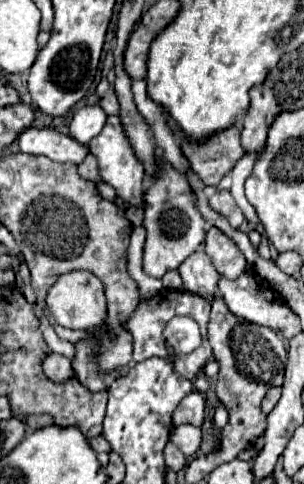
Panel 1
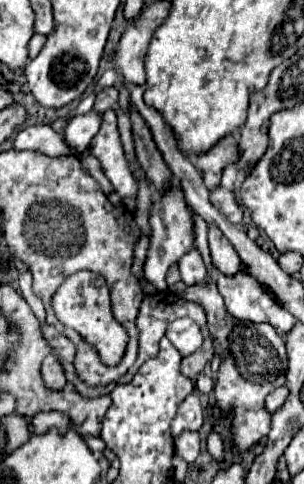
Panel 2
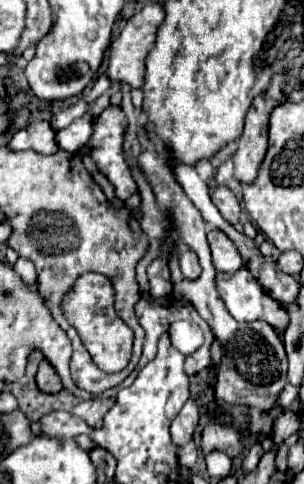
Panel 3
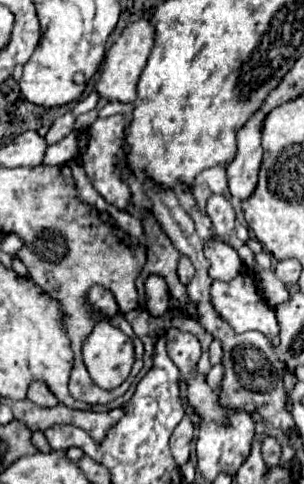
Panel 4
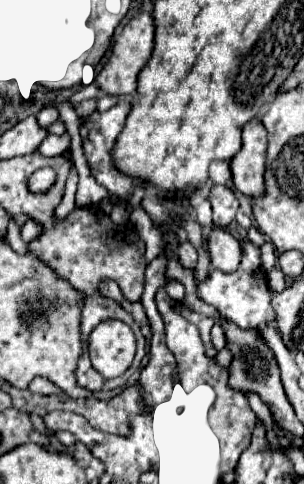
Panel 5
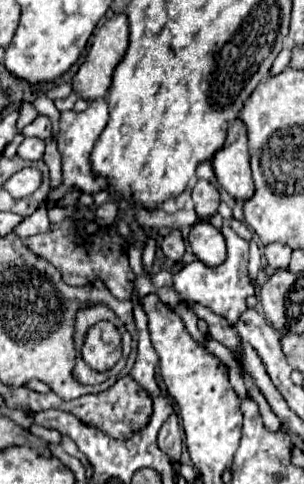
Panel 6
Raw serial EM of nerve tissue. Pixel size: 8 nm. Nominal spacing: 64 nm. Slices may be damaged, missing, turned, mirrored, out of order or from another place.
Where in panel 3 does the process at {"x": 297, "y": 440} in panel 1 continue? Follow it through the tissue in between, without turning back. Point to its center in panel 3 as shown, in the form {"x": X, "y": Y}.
{"x": 297, "y": 456}

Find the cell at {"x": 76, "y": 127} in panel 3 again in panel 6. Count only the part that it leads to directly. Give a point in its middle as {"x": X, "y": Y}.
{"x": 31, "y": 149}

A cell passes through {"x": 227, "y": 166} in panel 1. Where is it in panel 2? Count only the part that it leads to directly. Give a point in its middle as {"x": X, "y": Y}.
{"x": 226, "y": 151}

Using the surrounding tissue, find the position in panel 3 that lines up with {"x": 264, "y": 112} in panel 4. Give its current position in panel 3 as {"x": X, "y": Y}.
{"x": 270, "y": 103}

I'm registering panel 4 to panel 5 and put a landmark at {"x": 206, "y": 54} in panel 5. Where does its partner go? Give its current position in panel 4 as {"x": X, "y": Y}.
{"x": 200, "y": 64}

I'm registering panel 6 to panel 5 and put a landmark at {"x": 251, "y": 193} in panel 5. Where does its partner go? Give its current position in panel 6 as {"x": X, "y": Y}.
{"x": 235, "y": 186}

